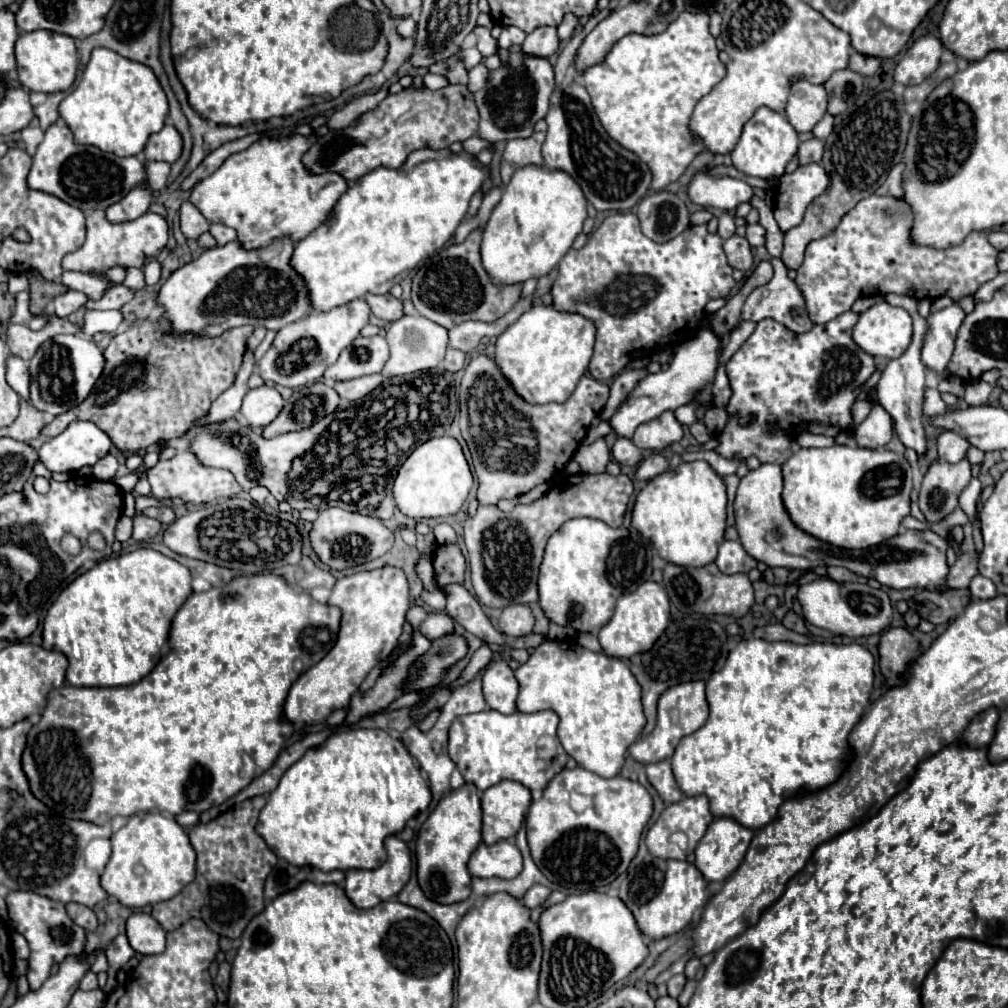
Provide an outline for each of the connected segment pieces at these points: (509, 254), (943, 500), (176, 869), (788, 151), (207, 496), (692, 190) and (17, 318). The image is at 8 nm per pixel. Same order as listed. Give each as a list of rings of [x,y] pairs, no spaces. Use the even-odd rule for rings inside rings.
[[[526,166],[514,172],[512,180],[502,192],[500,202],[490,214],[488,224],[484,226],[482,234],[482,266],[490,276],[490,282],[496,286],[508,286],[508,284],[520,284],[530,278],[542,278],[552,268],[558,266],[558,262],[566,256],[566,252],[572,248],[576,236],[582,232],[582,224],[586,218],[586,198],[582,196],[582,190],[566,172],[554,172],[544,166]]]
[[[940,460],[934,462],[928,470],[928,474],[924,476],[922,486],[920,486],[920,510],[926,518],[926,522],[940,522],[948,514],[952,514],[954,508],[958,506],[960,492],[968,486],[968,482],[970,482],[968,460],[960,460],[958,464],[946,464],[946,462],[940,462]]]
[[[138,812],[110,838],[112,856],[102,872],[102,888],[124,906],[142,908],[176,896],[196,876],[196,852],[184,828],[172,818],[156,812]]]
[[[758,108],[758,112],[744,124],[742,136],[732,150],[732,164],[736,170],[744,172],[746,176],[758,176],[764,180],[772,180],[784,174],[786,164],[798,150],[798,134],[786,120],[782,112],[774,112],[770,108]]]
[[[190,450],[178,452],[170,460],[160,460],[156,466],[146,470],[146,478],[152,486],[152,496],[158,500],[172,500],[172,498],[182,498],[184,502],[192,504],[210,504],[218,498],[232,498],[242,492],[240,484],[236,482],[234,474],[230,470],[220,470],[212,466],[204,466]]]
[[[706,170],[696,174],[688,184],[688,196],[694,204],[706,208],[720,208],[720,210],[734,210],[742,202],[750,202],[754,190],[736,178],[712,178],[706,176]]]
[[[18,292],[16,294],[16,310],[10,318],[14,324],[28,324],[32,320],[32,314],[28,312],[28,292]]]

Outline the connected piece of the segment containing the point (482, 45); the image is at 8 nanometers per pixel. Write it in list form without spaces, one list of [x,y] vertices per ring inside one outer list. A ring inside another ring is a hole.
[[[476,26],[474,28],[474,34],[478,38],[478,50],[482,52],[482,56],[490,56],[490,54],[496,54],[498,52],[498,42],[492,38],[490,34],[490,28],[484,28],[484,26]]]

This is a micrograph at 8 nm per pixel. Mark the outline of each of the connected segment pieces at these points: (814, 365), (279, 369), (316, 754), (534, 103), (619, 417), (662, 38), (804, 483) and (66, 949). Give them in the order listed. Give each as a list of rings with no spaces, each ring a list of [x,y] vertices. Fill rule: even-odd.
[[[844,312],[826,324],[816,324],[806,336],[798,336],[790,332],[786,326],[778,324],[776,320],[760,320],[756,324],[754,334],[740,346],[740,350],[728,360],[726,374],[730,380],[732,396],[726,406],[728,422],[722,432],[716,434],[718,446],[714,448],[720,456],[730,460],[746,460],[756,456],[762,464],[776,462],[782,452],[786,452],[792,442],[800,434],[822,434],[822,436],[838,436],[840,432],[848,432],[852,428],[854,416],[852,406],[860,396],[864,384],[876,370],[876,362],[870,354],[866,354],[858,344],[852,340],[852,328],[858,322],[856,312]],[[744,416],[754,416],[750,424],[740,424]]]
[[[352,300],[348,304],[332,308],[330,312],[320,312],[320,314],[312,312],[302,320],[288,324],[286,328],[276,332],[274,344],[260,360],[258,374],[264,380],[272,380],[286,388],[314,384],[316,380],[322,378],[324,370],[338,360],[340,352],[346,346],[350,346],[354,338],[358,338],[360,330],[368,324],[368,318],[370,318],[368,304],[364,300]]]
[[[358,728],[358,730],[344,730],[344,732],[336,732],[332,736],[328,736],[328,740],[316,748],[310,748],[296,764],[292,764],[278,788],[270,794],[266,806],[262,808],[260,812],[260,818],[258,818],[258,826],[256,826],[256,832],[266,840],[268,848],[278,856],[278,858],[284,858],[288,860],[290,864],[298,864],[298,866],[314,866],[318,870],[324,870],[324,872],[330,872],[330,870],[374,870],[378,868],[378,864],[382,864],[382,860],[386,860],[386,850],[384,850],[384,838],[390,836],[390,834],[396,834],[400,832],[406,822],[416,816],[416,812],[424,812],[428,808],[432,800],[432,794],[430,794],[430,786],[428,782],[420,776],[420,768],[414,764],[414,758],[410,756],[410,752],[404,748],[404,744],[396,738],[392,738],[388,732],[384,730],[366,730],[366,728]]]
[[[518,46],[510,48],[510,62],[494,70],[490,74],[488,86],[474,94],[480,112],[478,136],[492,144],[530,136],[534,132],[534,124],[542,120],[548,112],[546,100],[550,100],[552,88],[554,88],[554,72],[548,60],[522,56]],[[488,98],[498,98],[498,106],[494,102],[488,102]]]
[[[702,328],[698,334],[678,344],[672,362],[664,370],[656,374],[648,374],[642,382],[638,382],[636,388],[630,392],[628,400],[610,418],[614,432],[618,436],[632,438],[636,426],[658,418],[666,410],[676,410],[678,406],[694,402],[706,388],[712,386],[716,378],[716,370],[720,366],[720,346],[722,346],[720,338],[716,336],[716,332],[708,328]]]
[[[682,12],[682,16],[658,36],[624,36],[620,42],[616,42],[602,64],[596,64],[584,72],[584,86],[592,98],[592,106],[598,114],[600,124],[612,140],[616,140],[622,148],[634,152],[650,168],[652,190],[662,190],[670,182],[676,182],[686,166],[694,160],[694,156],[702,152],[700,142],[696,142],[688,130],[688,120],[698,100],[726,76],[726,68],[718,60],[714,36],[708,30],[708,22],[708,14]]]
[[[834,444],[830,448],[800,448],[782,464],[784,476],[784,508],[788,510],[792,522],[808,532],[810,536],[828,542],[838,548],[862,550],[880,544],[898,534],[900,522],[910,514],[910,490],[912,490],[912,470],[904,456],[882,450],[850,448]]]
[[[10,892],[6,896],[8,904],[8,920],[10,926],[22,934],[30,946],[28,958],[28,982],[30,990],[38,990],[44,980],[50,976],[52,964],[64,962],[68,956],[82,956],[86,944],[86,932],[72,922],[66,908],[46,896],[38,896],[34,892]]]

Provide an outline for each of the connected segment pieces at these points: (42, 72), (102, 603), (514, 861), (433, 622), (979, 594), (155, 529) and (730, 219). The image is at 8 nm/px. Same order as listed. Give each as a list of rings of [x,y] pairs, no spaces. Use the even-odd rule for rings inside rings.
[[[46,30],[26,32],[16,40],[16,62],[18,62],[18,80],[30,92],[62,92],[68,90],[76,78],[78,54],[74,38],[52,34]]]
[[[140,548],[116,558],[98,562],[92,570],[70,582],[48,608],[42,626],[42,646],[62,652],[70,666],[66,680],[72,686],[126,686],[142,680],[160,660],[170,624],[178,608],[192,594],[192,576],[186,566],[152,550]]]
[[[500,840],[492,846],[480,844],[470,856],[468,870],[476,878],[510,880],[522,872],[522,854],[508,840]]]
[[[428,614],[426,622],[422,624],[422,634],[424,634],[428,640],[442,638],[442,636],[450,634],[452,630],[454,630],[452,618],[448,618],[448,616],[444,616],[444,614]]]
[[[974,576],[974,580],[970,582],[968,586],[972,598],[978,598],[978,600],[990,600],[990,598],[996,598],[998,592],[996,592],[996,586],[992,580],[984,578],[984,576]]]
[[[136,516],[134,518],[134,532],[132,532],[132,538],[138,540],[138,542],[150,542],[158,532],[160,532],[162,524],[154,518],[148,518],[148,516]]]
[[[724,212],[720,218],[718,218],[718,234],[726,240],[734,234],[734,216],[730,216],[728,212]]]

